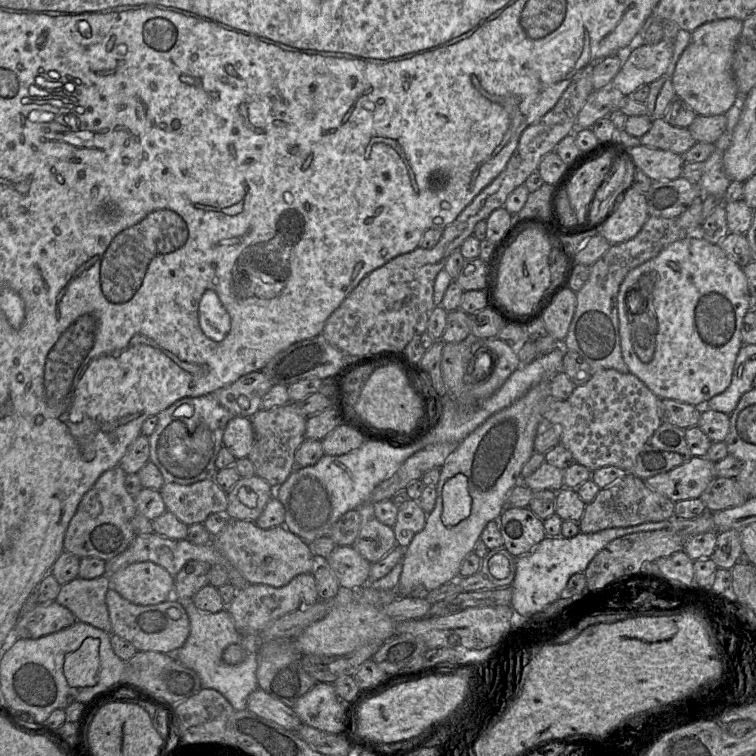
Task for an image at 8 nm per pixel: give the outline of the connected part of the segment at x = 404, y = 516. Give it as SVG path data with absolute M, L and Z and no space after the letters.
M406 501L398 509L396 522L392 527L397 545L401 548L408 547L413 537L425 527L427 515L418 501Z

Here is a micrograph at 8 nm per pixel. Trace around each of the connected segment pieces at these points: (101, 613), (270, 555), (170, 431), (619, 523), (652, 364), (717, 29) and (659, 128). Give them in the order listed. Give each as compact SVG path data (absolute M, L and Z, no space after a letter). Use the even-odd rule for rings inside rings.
M107 575L94 579L77 577L61 585L56 601L70 610L78 622L92 625L111 634L111 621L106 603L106 594L110 588L111 582Z
M229 519L224 530L213 536L216 548L240 571L249 584L283 587L293 578L313 573L318 559L309 544L290 532L284 525L261 529L249 520Z
M213 395L184 397L162 410L149 438L149 461L156 465L165 483L193 484L213 479L216 458L223 446L223 433L234 414L220 405Z
M632 473L610 486L600 489L594 500L587 504L578 526L582 533L596 533L608 528L630 527L646 522L660 522L674 516L675 503L651 490L645 481Z
M688 234L684 238L669 244L654 258L630 270L620 284L617 296L617 310L623 360L629 372L638 377L658 398L676 400L694 405L700 409L700 407L706 405L708 400L725 391L730 385L737 355L744 344L741 338L743 319L752 308L753 301L743 268L735 263L719 244L710 243L698 234ZM648 271L656 272L651 275L653 278L651 282L648 282L649 277L644 274Z
M726 18L699 26L691 33L689 44L677 61L671 78L675 95L699 116L725 114L738 96L732 64L742 25L741 20Z
M656 117L652 119L650 129L640 137L640 143L683 155L697 142L688 128L672 126L662 117Z

